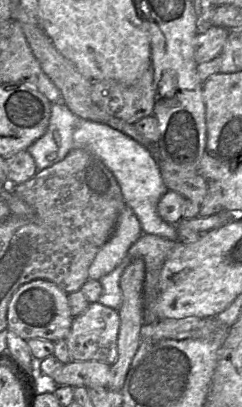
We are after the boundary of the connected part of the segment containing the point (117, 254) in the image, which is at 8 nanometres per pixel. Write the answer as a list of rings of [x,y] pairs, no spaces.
[[[127,205],[118,216],[114,231],[108,241],[101,247],[92,262],[88,278],[100,280],[113,271],[125,258],[131,246],[143,234],[141,224]]]

